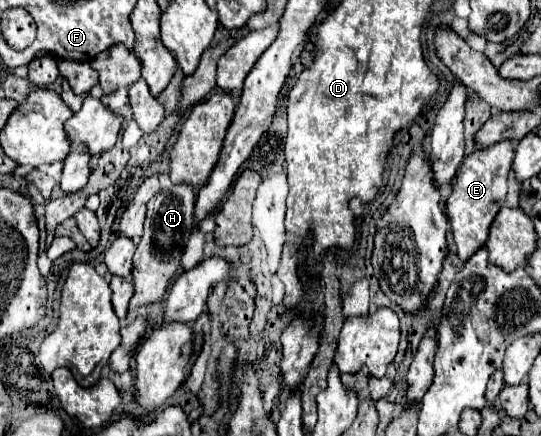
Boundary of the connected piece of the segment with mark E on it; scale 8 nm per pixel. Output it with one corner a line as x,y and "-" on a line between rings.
501,141
501,143
493,143
487,149
475,149
459,167
453,191
445,203
445,213
451,225
455,253
463,261
467,261
487,241
489,227
497,211
505,203
511,161
513,161
513,141

